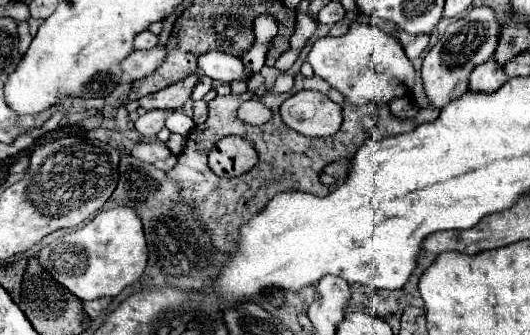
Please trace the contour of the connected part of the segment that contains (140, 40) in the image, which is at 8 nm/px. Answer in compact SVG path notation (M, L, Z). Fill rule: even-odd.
M142 31L136 35L134 39L134 49L148 49L148 47L154 47L158 43L158 37L150 31Z

